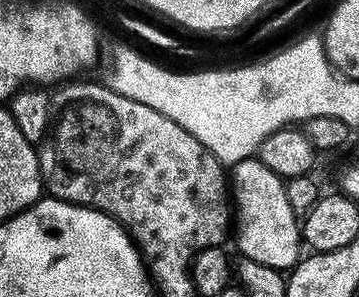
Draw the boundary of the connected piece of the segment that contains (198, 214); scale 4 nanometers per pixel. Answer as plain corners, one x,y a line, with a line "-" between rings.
105,82
78,83
71,89
70,95
63,97
62,104
58,108
56,106
53,108
52,118
49,120
49,126
41,139
37,152
45,186
49,190
51,187
54,190
51,192
65,202
92,207
95,211
102,211
105,215
117,219
130,232
135,244
140,248
141,254
147,260
154,259
152,271
155,276
160,273
180,273
199,251
225,244
226,234
228,236
231,234
232,207
228,202
228,179
224,173
222,176
223,164
219,163
217,158
211,155
192,133
183,129
176,121
170,120
164,113
160,113
146,104
141,104
140,101
114,92
112,88
106,86

